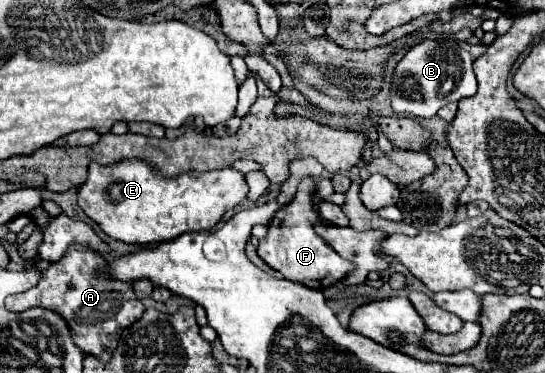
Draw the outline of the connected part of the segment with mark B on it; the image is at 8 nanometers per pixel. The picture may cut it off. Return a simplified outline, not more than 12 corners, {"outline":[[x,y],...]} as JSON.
{"outline":[[423,41],[395,67],[391,107],[433,117],[477,93],[471,53]]}

